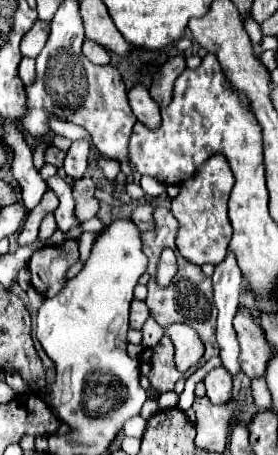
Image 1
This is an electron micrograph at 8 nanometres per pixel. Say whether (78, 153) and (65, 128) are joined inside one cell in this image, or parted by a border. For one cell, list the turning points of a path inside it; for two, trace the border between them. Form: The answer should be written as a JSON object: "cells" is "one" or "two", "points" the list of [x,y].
{"cells":"two","points":[[72,142],[82,139],[88,140],[89,145],[91,145],[91,152]]}

